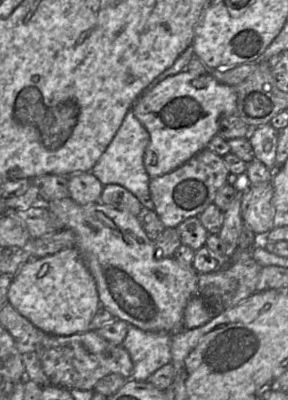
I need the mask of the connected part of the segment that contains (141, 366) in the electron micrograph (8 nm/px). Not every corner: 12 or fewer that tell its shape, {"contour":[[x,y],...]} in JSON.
{"contour":[[128,324],[130,379],[171,363],[171,334]]}

